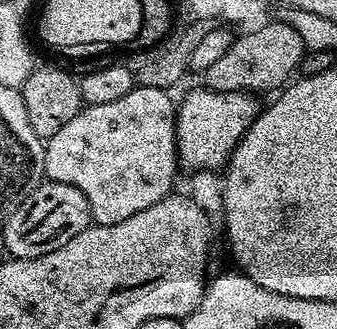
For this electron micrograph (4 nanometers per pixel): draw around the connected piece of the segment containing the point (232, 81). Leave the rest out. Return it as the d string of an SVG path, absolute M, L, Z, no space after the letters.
M275 18L261 30L236 35L229 50L205 71L205 84L213 91L274 93L296 75L295 71L300 71L304 59L305 49L301 34L297 34L297 30L293 30L293 26L289 26L282 19Z

